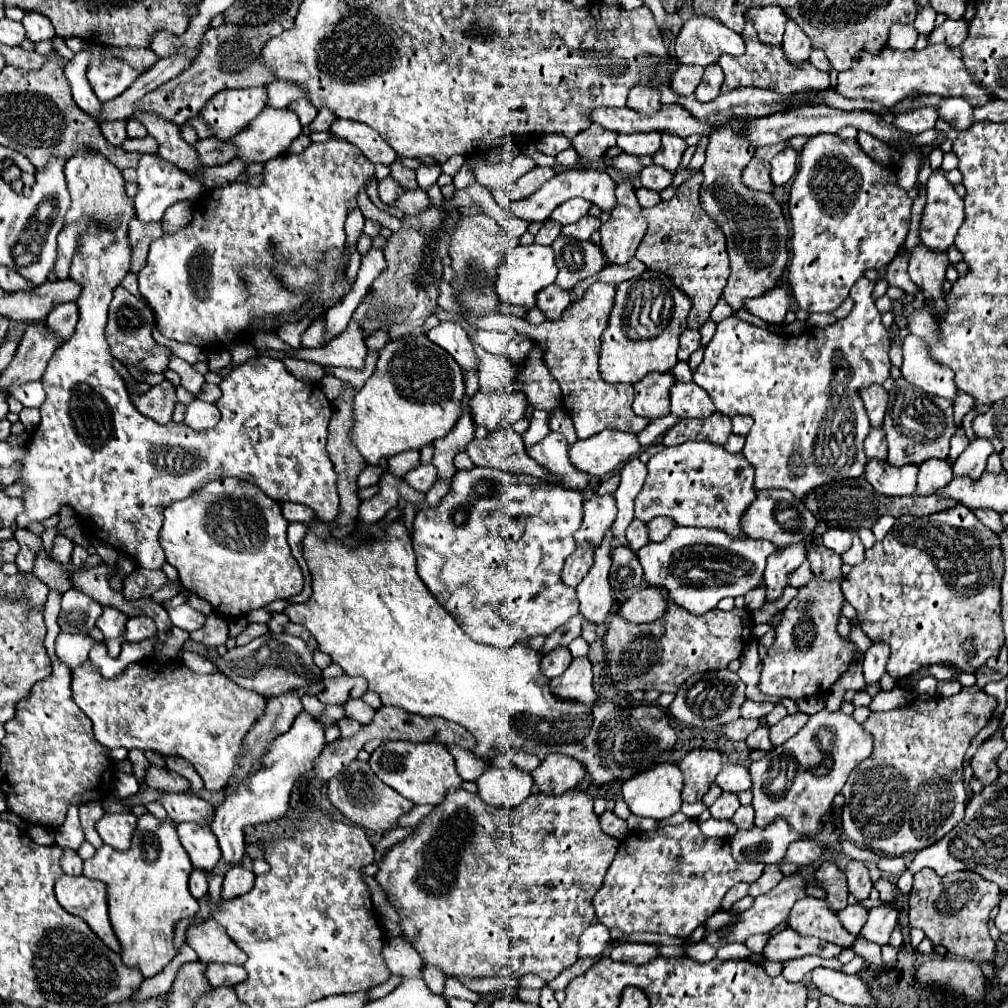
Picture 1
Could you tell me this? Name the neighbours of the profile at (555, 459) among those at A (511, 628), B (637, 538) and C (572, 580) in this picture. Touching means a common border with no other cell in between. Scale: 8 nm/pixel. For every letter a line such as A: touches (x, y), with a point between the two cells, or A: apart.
A: touches (571, 489)
B: apart
C: apart

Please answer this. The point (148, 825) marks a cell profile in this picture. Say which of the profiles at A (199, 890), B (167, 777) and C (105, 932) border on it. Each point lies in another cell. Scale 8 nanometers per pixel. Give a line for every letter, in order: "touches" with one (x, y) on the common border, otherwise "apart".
A: touches (188, 888)
B: apart
C: touches (107, 908)

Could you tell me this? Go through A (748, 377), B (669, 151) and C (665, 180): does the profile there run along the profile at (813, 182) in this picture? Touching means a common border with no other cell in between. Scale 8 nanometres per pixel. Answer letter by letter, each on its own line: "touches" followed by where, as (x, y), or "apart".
A: touches (854, 284)
B: apart
C: apart

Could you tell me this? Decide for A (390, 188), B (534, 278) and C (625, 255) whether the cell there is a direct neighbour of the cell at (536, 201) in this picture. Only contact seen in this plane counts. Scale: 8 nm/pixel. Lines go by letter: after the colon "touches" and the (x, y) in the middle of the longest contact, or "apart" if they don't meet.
A: apart
B: apart
C: touches (615, 198)

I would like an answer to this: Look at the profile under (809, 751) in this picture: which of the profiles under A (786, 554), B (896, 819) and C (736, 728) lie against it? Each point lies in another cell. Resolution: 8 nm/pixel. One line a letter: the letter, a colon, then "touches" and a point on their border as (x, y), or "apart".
A: apart
B: touches (865, 759)
C: apart

